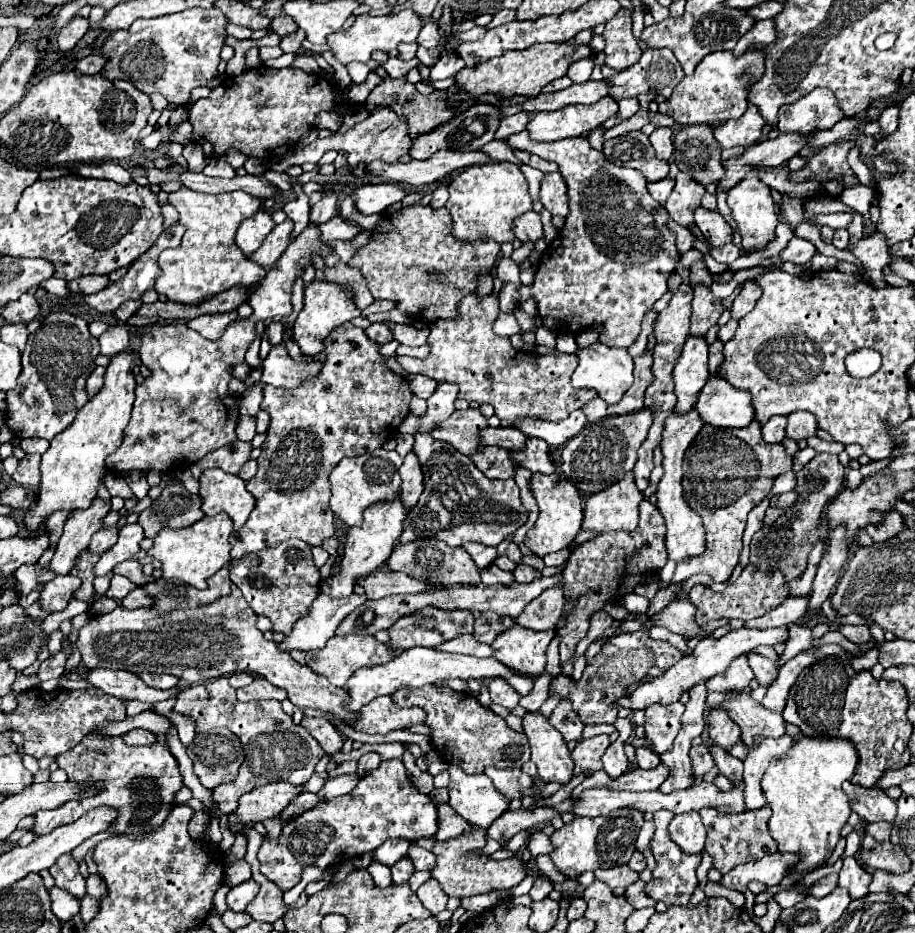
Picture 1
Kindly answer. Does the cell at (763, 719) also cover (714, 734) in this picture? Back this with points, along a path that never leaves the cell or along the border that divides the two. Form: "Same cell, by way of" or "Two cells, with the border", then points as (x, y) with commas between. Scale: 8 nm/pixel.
Two cells, with the border (718, 707), (727, 712), (729, 718), (739, 726), (742, 741)

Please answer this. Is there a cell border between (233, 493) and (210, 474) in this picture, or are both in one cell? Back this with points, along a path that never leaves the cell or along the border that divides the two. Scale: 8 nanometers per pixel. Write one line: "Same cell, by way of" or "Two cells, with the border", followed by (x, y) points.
Same cell, by way of (216, 485)

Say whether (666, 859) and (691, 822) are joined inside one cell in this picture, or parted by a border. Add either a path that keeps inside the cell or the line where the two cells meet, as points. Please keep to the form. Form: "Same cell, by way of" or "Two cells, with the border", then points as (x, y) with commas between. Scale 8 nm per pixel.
Two cells, with the border (676, 815), (668, 827), (671, 840), (679, 848), (682, 848), (683, 852), (691, 854), (701, 853)

